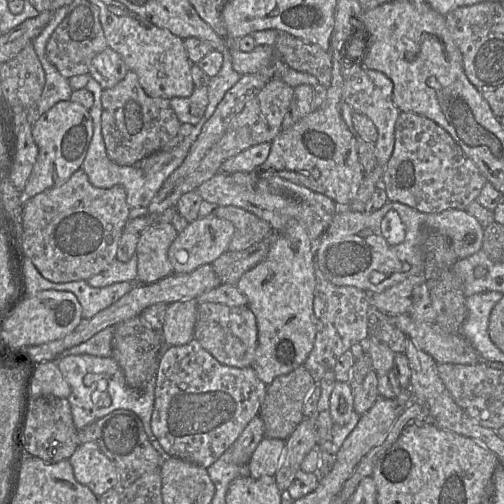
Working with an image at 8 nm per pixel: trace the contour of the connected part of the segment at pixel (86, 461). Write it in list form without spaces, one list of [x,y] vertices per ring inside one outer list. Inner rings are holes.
[[[93,444],[79,445],[69,458],[76,480],[97,497],[119,487],[114,464]]]

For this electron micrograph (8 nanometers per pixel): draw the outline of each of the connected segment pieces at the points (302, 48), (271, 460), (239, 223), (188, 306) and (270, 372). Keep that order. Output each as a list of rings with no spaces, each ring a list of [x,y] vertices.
[[[279,31],[274,48],[278,58],[289,68],[313,75],[319,84],[326,88],[330,86],[332,82],[330,51],[306,43],[285,31]]]
[[[264,437],[248,462],[248,474],[254,479],[275,476],[285,450],[286,440]]]
[[[219,206],[215,217],[228,220],[235,227],[227,251],[245,250],[274,232],[268,222],[239,207]]]
[[[196,299],[181,300],[167,304],[166,316],[162,326],[164,344],[180,346],[194,339],[197,305]]]
[[[296,219],[288,221],[273,242],[267,257],[248,270],[236,287],[246,296],[247,306],[257,320],[258,339],[252,368],[267,386],[280,375],[303,365],[313,349],[316,318],[313,311],[315,296],[315,243],[304,226]]]

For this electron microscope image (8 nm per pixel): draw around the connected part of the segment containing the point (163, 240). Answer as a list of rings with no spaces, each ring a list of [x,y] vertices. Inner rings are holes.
[[[167,222],[154,223],[139,234],[137,283],[151,284],[173,274],[168,249],[177,234],[172,223]]]

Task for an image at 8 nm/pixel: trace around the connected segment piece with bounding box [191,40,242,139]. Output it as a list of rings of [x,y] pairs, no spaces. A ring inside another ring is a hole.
[[[226,40],[227,44],[222,48],[223,64],[218,74],[210,77],[208,88],[208,105],[205,110],[204,116],[200,122],[194,126],[192,134],[196,135],[196,139],[202,132],[205,123],[213,115],[217,108],[217,105],[223,99],[225,93],[233,87],[241,78],[238,72],[236,72],[232,67],[232,57],[230,53],[230,48],[236,46],[235,41]]]

